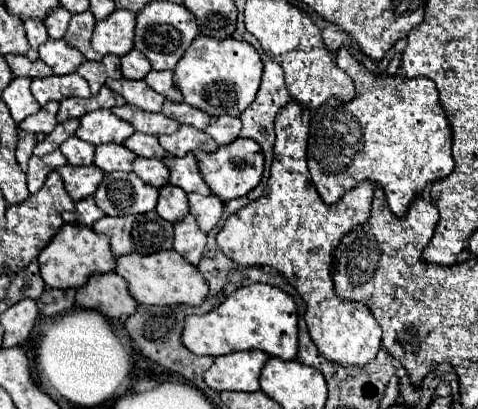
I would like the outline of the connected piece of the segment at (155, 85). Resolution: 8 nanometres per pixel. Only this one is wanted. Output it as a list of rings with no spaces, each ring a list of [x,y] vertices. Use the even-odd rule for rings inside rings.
[[[150,71],[144,81],[148,83],[148,87],[152,87],[156,93],[164,95],[166,99],[170,99],[174,103],[182,101],[182,95],[172,81],[172,71]]]

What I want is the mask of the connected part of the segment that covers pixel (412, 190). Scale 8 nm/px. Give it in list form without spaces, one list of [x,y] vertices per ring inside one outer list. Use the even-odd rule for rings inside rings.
[[[340,49],[336,53],[336,65],[354,81],[356,97],[350,103],[340,103],[336,99],[326,101],[312,115],[310,137],[308,137],[308,169],[312,175],[312,183],[318,189],[324,203],[338,203],[346,191],[356,187],[362,181],[372,181],[372,185],[380,185],[386,193],[386,201],[390,210],[397,217],[403,217],[410,203],[422,195],[424,187],[448,177],[454,169],[452,159],[452,133],[446,113],[438,101],[438,91],[434,81],[428,77],[382,77],[372,75],[362,69],[362,65],[350,55],[348,49]]]

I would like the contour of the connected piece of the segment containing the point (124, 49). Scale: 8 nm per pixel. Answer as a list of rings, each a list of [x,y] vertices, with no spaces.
[[[116,9],[104,21],[98,21],[92,35],[92,47],[106,55],[126,55],[134,47],[134,23],[136,15],[126,9]]]

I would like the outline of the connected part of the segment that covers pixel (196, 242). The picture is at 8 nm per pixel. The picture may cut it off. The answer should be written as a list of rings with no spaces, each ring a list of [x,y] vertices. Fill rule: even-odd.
[[[186,215],[180,223],[174,223],[174,249],[192,265],[198,265],[206,247],[206,233],[200,231],[196,219]]]

